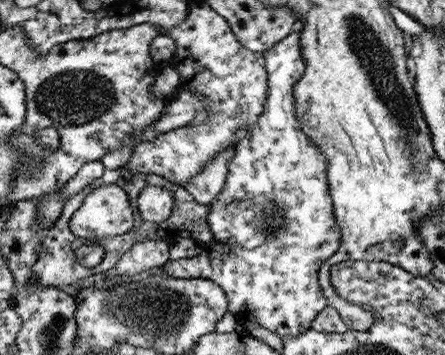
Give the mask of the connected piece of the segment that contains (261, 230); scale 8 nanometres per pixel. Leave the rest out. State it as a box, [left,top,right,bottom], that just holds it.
[161,24,341,336]

